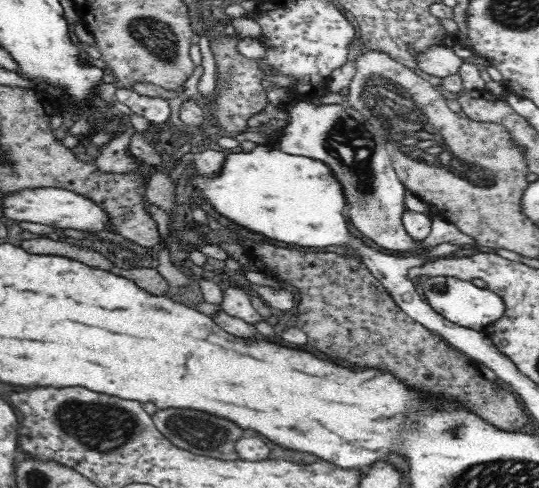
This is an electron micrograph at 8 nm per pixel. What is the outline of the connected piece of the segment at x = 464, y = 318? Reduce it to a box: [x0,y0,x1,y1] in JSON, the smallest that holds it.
[423,276,505,332]

